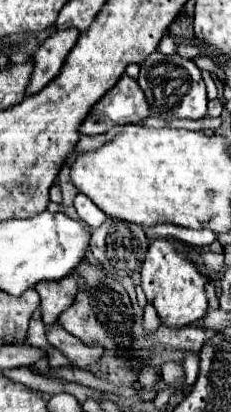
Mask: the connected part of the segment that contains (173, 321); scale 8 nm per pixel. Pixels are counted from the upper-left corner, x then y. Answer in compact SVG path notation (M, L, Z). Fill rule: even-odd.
M174 238L152 240L140 270L142 288L148 302L152 302L160 320L172 328L190 326L196 320L200 320L208 310L208 298L206 298L208 278L196 270L196 264L192 264L192 260L186 256L186 252L182 252L182 248L184 244Z

